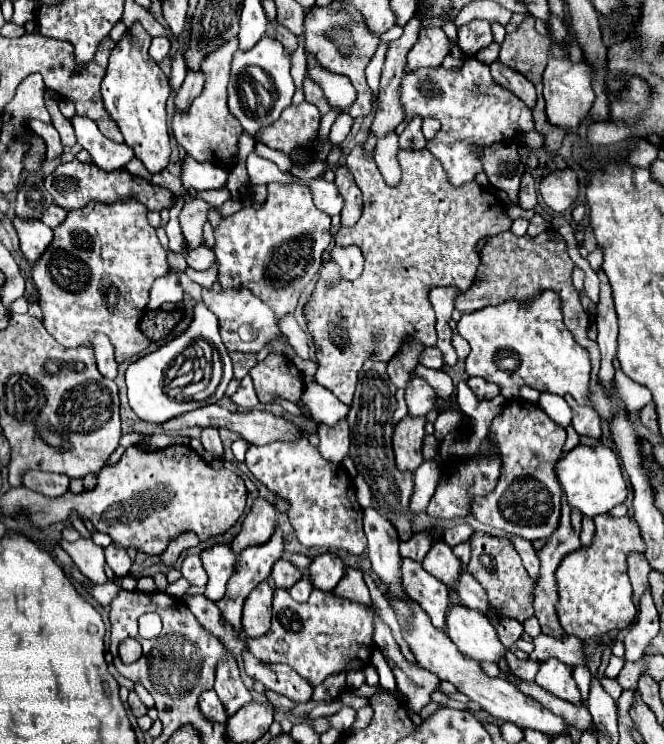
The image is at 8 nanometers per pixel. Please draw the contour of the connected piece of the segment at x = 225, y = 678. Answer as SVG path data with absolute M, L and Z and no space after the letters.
M226 652L226 658L218 660L218 664L216 664L214 690L216 690L218 698L222 700L222 704L226 706L228 716L238 712L238 708L242 708L244 704L248 704L252 700L252 694L248 692L248 688L244 686L242 678L240 678L240 670L238 670L238 664L236 664L236 658L232 652Z

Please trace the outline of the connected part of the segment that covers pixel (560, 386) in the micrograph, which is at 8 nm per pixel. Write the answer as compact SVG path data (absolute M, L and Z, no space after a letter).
M542 290L540 294L536 294L534 296L534 300L530 298L530 300L506 300L506 302L502 302L502 304L498 304L498 306L486 306L486 308L482 308L482 310L478 310L478 312L472 312L472 314L462 314L462 318L460 318L460 322L458 322L458 326L456 326L456 330L458 330L458 334L464 338L464 340L468 340L468 344L470 344L470 354L468 354L468 358L466 358L466 366L476 366L476 376L480 376L480 378L484 378L486 382L494 382L494 384L498 384L500 386L500 390L502 392L506 392L506 398L518 398L520 396L520 388L522 386L532 386L532 388L536 388L536 390L540 390L540 392L552 392L552 394L558 394L558 396L566 396L566 394L572 394L572 398L580 404L580 406L592 406L592 400L590 400L590 358L588 358L588 350L586 348L582 348L576 340L574 340L574 334L566 328L566 324L564 324L564 316L562 316L562 304L560 304L560 296L552 290Z

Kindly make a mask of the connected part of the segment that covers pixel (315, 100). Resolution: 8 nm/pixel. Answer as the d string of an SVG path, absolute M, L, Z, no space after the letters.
M306 74L306 80L304 80L304 94L306 94L306 102L318 106L318 110L320 110L322 116L324 116L326 112L330 112L330 105L323 90L314 80L310 80L308 74Z

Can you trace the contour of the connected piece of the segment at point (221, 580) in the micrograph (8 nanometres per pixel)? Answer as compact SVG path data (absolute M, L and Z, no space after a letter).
M214 544L206 550L202 550L200 558L210 576L204 596L212 602L220 600L220 596L224 596L224 592L226 592L226 582L236 568L238 554L230 552L230 544Z

